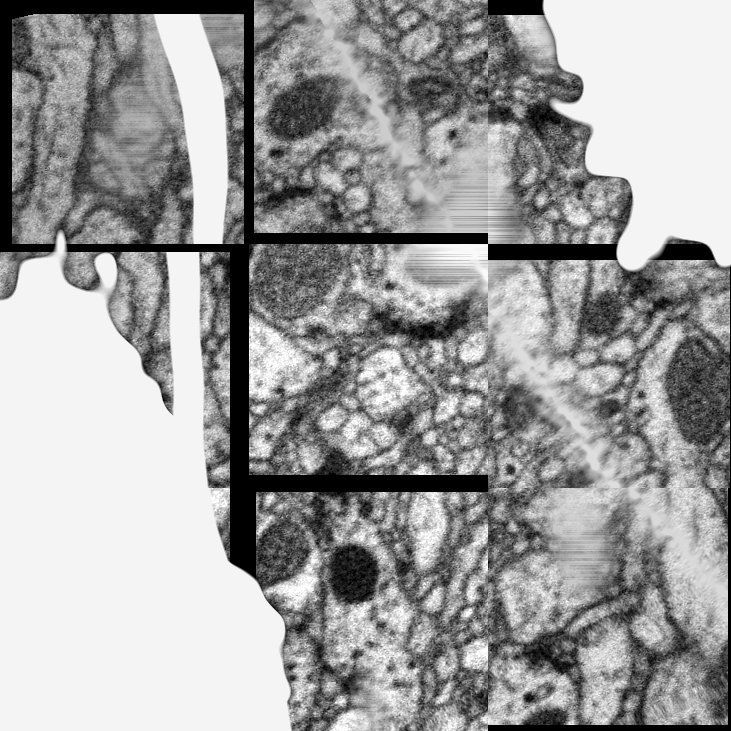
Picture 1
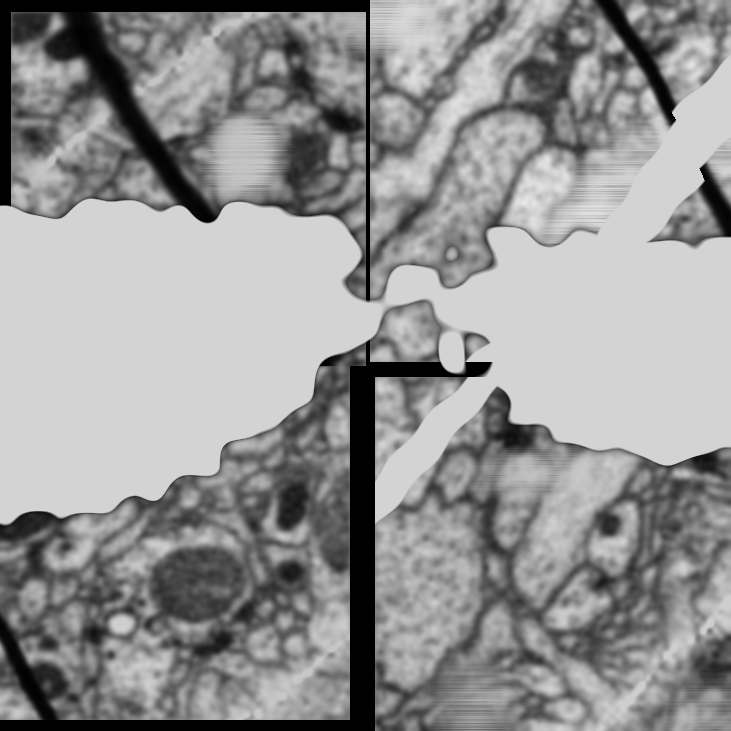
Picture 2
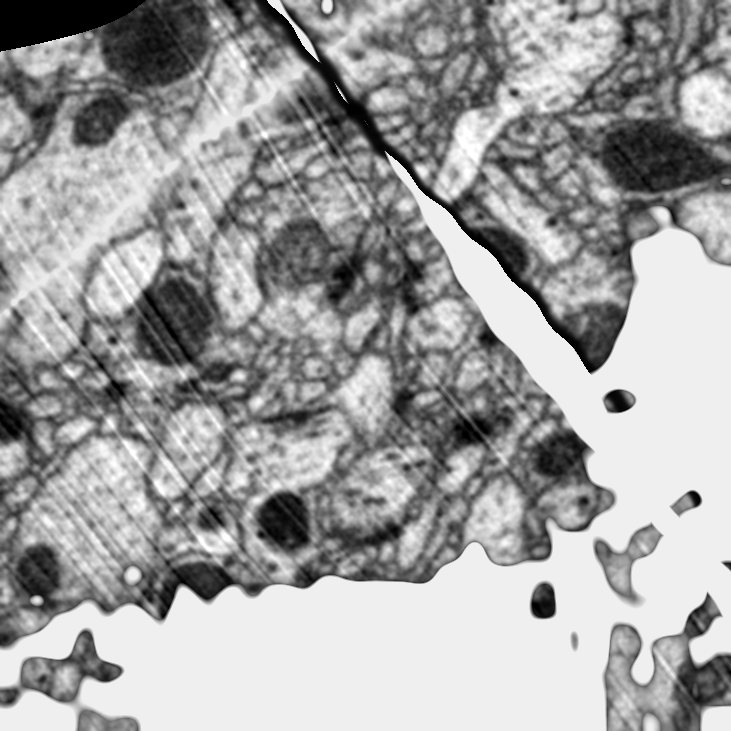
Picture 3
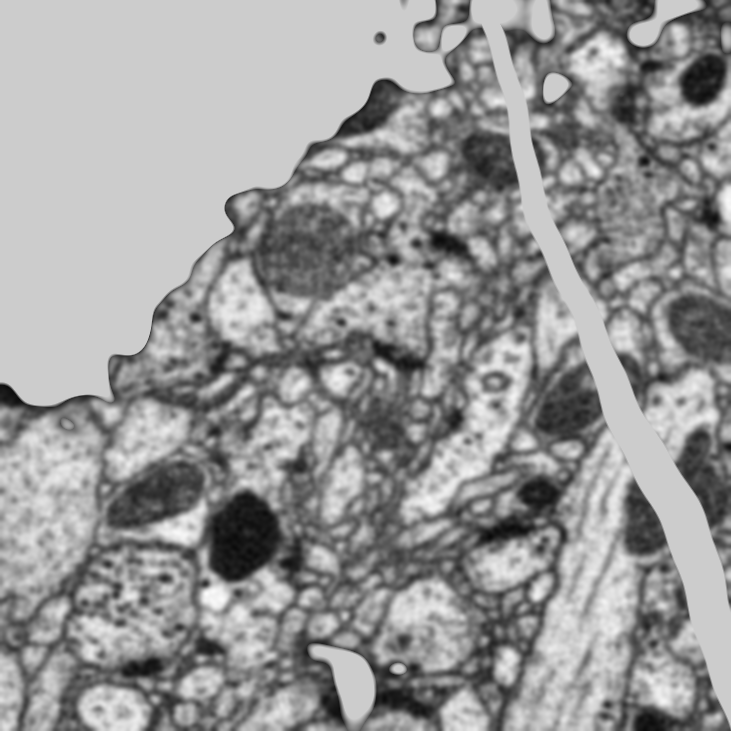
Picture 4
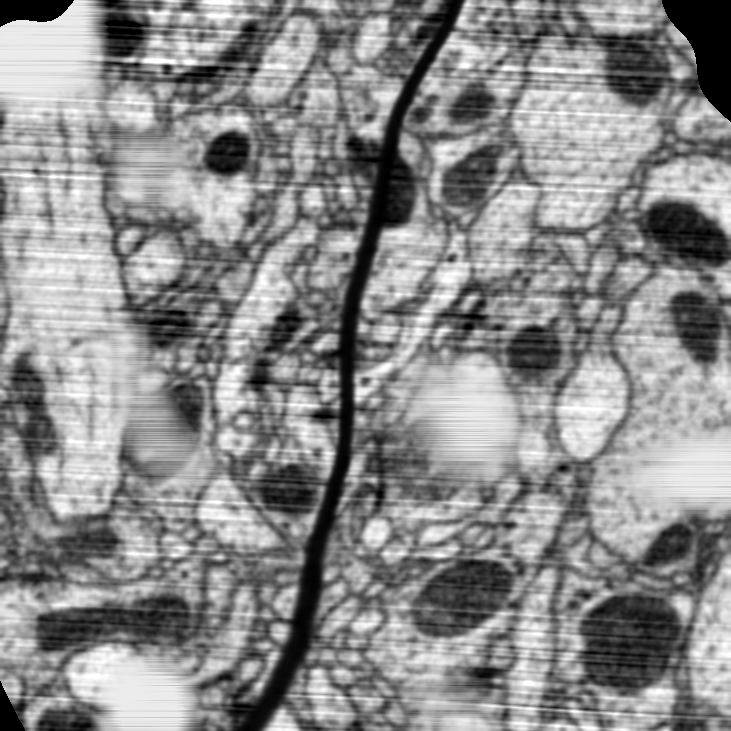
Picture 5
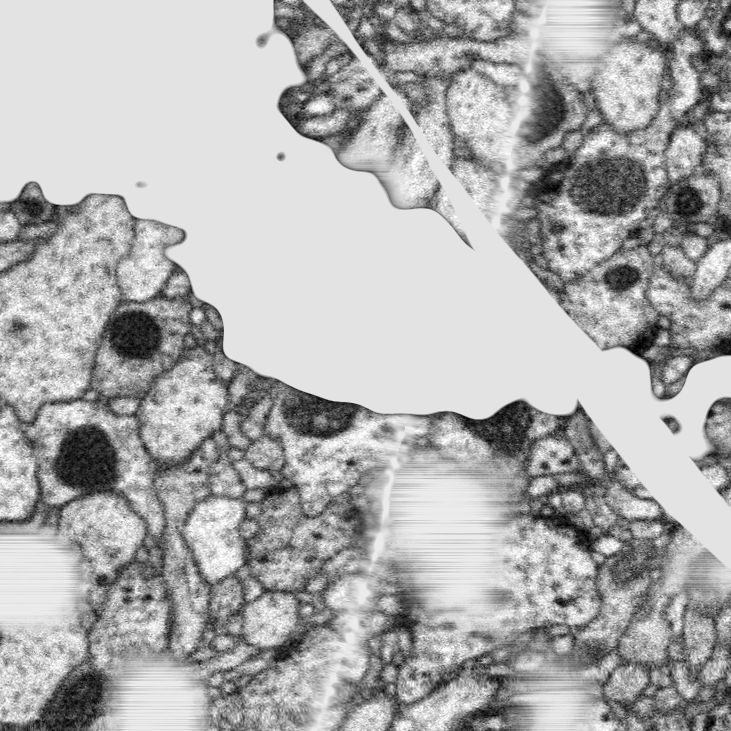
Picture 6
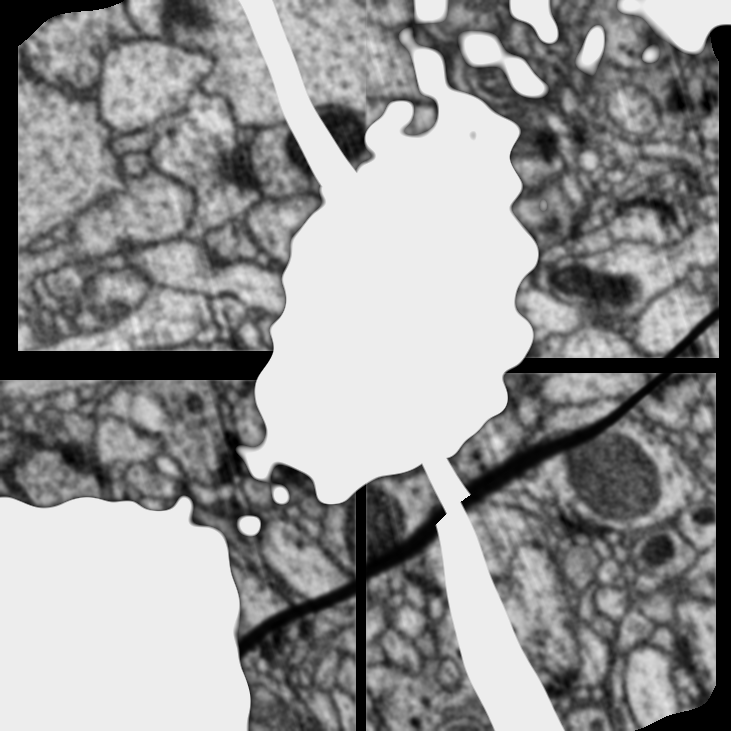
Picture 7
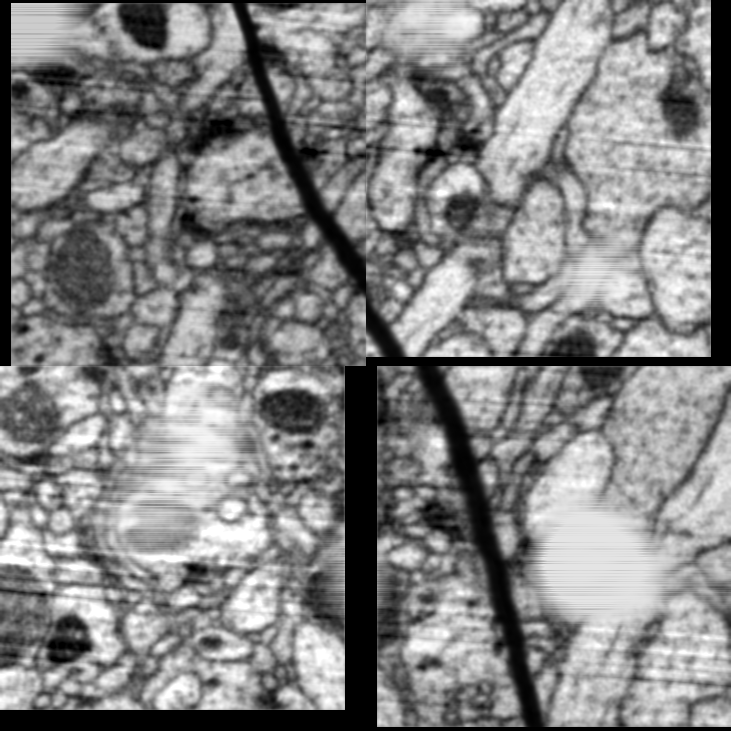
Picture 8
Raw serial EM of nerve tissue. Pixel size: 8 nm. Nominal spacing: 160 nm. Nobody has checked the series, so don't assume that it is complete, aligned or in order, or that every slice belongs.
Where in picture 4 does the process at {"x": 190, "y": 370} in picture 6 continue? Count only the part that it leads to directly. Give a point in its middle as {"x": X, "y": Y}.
{"x": 238, "y": 308}

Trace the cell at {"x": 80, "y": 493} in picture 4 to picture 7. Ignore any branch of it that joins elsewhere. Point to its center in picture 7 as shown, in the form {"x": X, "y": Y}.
{"x": 30, "y": 158}

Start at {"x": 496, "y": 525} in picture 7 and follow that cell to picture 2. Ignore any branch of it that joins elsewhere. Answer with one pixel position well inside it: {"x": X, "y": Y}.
{"x": 206, "y": 709}

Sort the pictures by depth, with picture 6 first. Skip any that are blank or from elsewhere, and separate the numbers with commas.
6, 7, 2, 8, 1, 4, 5, 3

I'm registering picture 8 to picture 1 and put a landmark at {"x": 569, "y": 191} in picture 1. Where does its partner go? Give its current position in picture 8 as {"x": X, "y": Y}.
{"x": 119, "y": 467}

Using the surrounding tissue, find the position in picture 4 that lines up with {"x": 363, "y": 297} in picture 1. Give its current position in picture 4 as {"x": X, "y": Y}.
{"x": 352, "y": 305}

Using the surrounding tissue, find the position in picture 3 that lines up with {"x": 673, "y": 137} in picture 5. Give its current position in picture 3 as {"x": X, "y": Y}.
{"x": 7, "y": 518}

